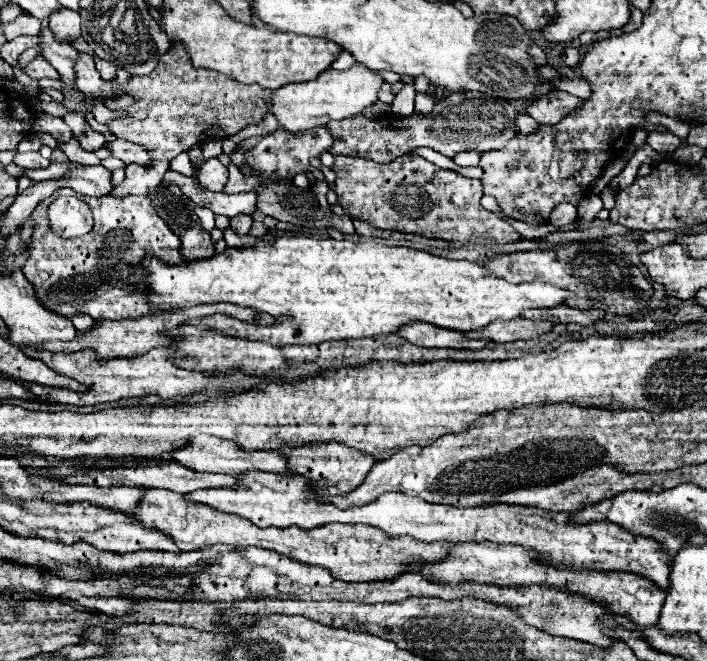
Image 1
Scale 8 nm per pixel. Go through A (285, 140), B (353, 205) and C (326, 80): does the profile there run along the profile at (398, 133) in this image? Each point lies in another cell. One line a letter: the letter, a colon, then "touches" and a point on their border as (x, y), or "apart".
A: touches (331, 137)
B: touches (369, 159)
C: touches (344, 118)

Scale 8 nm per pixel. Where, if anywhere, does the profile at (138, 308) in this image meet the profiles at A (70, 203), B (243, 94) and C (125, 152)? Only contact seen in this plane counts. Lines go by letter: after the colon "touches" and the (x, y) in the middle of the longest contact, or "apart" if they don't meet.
A: touches (76, 236)
B: touches (128, 194)
C: apart

